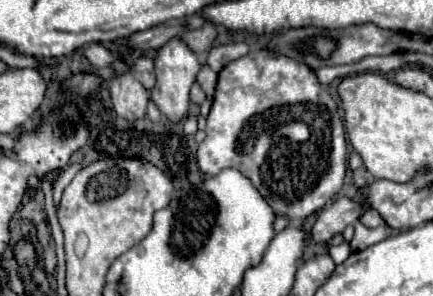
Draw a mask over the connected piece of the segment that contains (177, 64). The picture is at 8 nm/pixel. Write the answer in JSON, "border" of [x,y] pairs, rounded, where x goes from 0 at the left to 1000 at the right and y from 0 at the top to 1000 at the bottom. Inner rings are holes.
{"border":[[[402,122],[388,135],[356,189],[356,243],[360,243],[360,291],[351,297],[351,338],[370,365],[370,378],[393,405],[420,405],[434,385],[439,351],[439,291],[453,270],[453,250],[462,236],[462,209],[453,182],[420,142],[416,122]]]}

